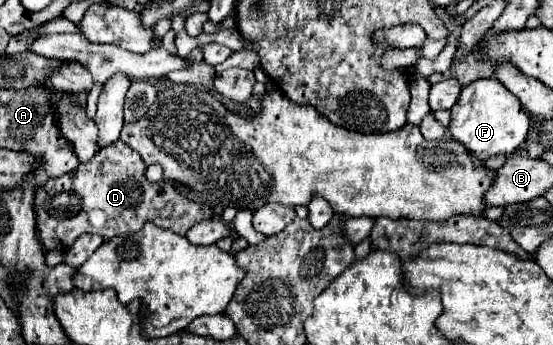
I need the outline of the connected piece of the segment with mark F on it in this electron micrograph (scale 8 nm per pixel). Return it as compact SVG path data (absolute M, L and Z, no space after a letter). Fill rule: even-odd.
M492 77L476 79L474 83L462 87L460 99L450 111L452 137L464 143L464 147L468 147L468 151L472 151L478 157L488 157L494 153L510 155L524 143L530 131L530 115L526 113L520 99L516 99L516 95L512 95L498 79Z

